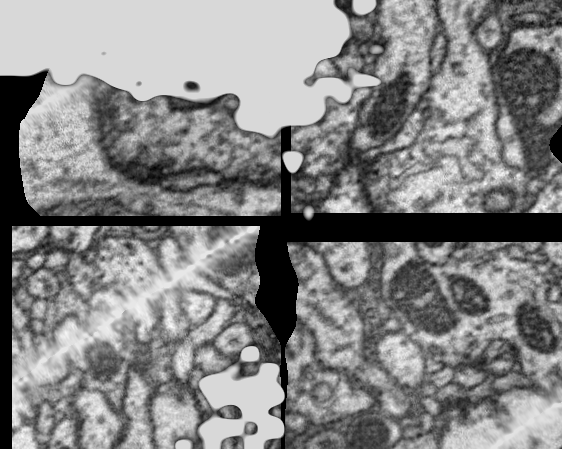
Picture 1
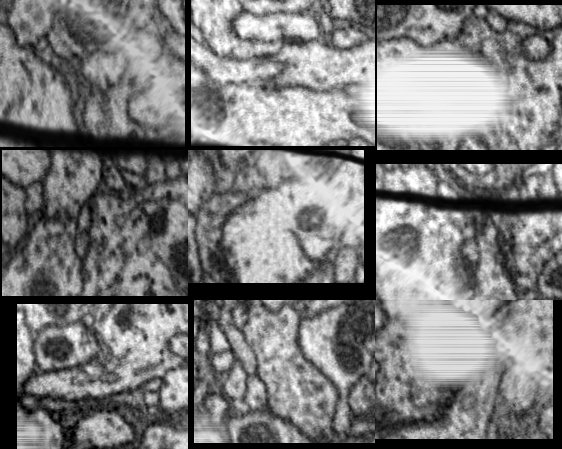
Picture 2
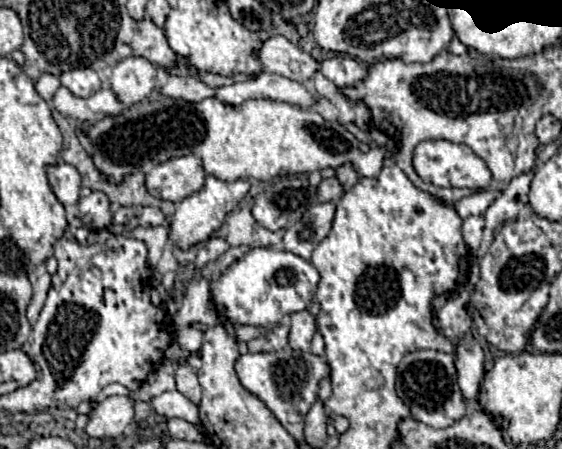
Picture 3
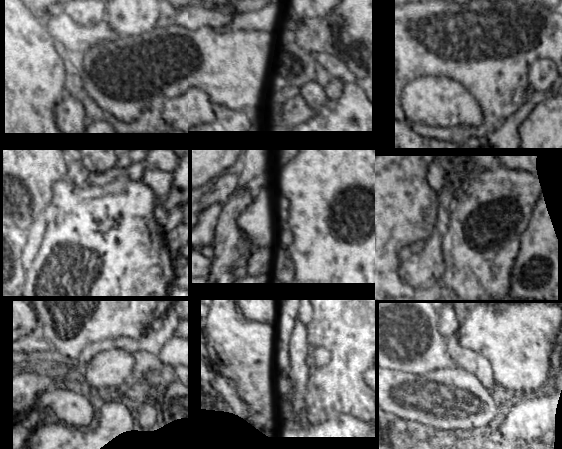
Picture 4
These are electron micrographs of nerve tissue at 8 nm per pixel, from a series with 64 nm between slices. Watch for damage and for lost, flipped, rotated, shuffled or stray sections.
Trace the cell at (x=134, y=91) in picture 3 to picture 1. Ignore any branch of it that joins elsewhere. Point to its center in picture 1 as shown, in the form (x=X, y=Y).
(x=198, y=307)

